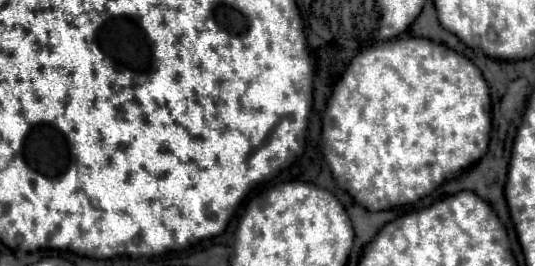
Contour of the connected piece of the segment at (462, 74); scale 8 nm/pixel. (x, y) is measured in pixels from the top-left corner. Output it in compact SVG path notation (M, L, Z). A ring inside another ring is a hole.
M402 35L356 55L332 91L322 117L324 159L340 189L370 211L408 205L474 165L488 149L490 91L480 69L432 39Z

